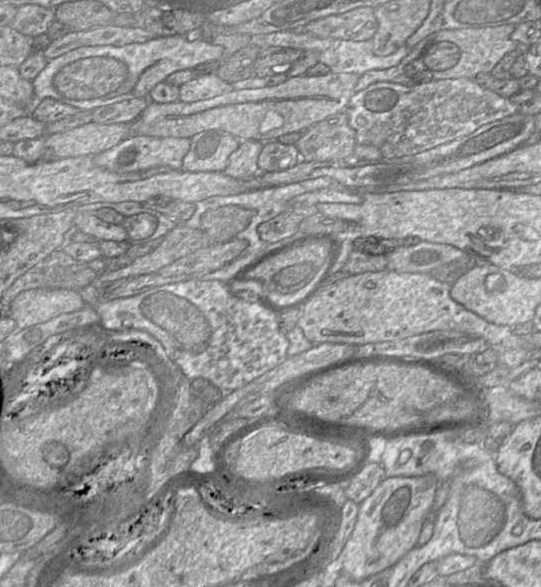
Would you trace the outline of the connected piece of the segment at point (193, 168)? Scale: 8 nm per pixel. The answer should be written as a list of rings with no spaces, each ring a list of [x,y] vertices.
[[[212,129],[191,138],[191,146],[183,159],[183,170],[189,172],[224,172],[230,155],[241,141],[230,133]]]

